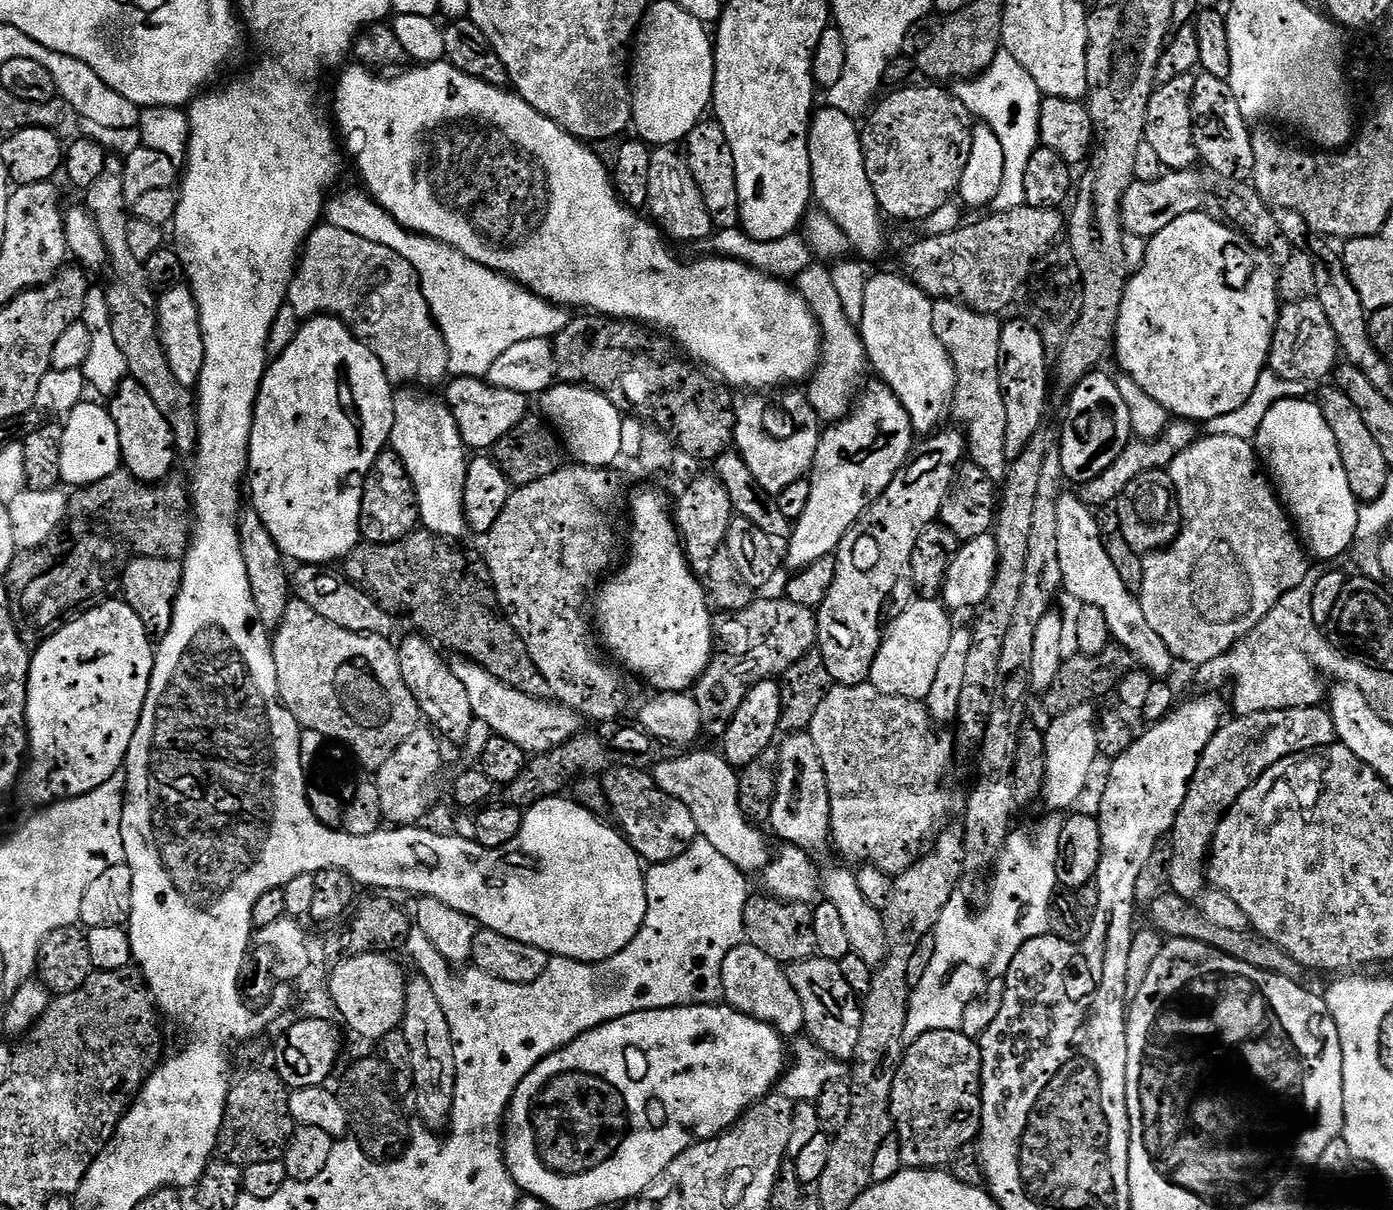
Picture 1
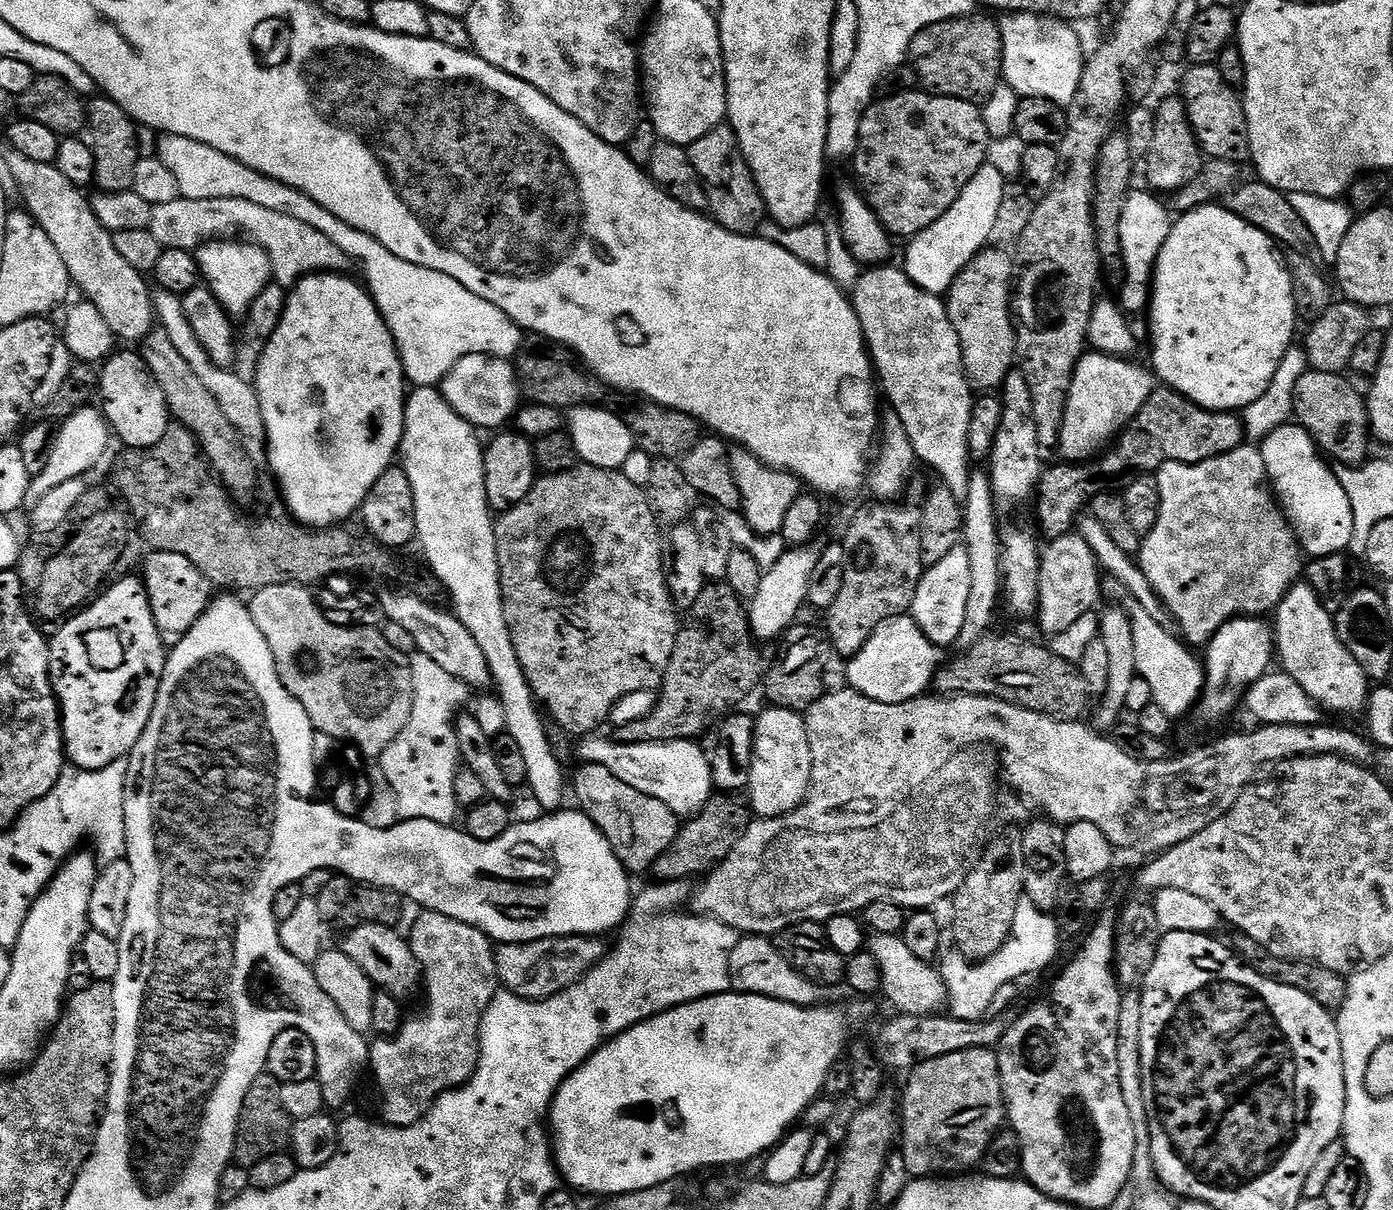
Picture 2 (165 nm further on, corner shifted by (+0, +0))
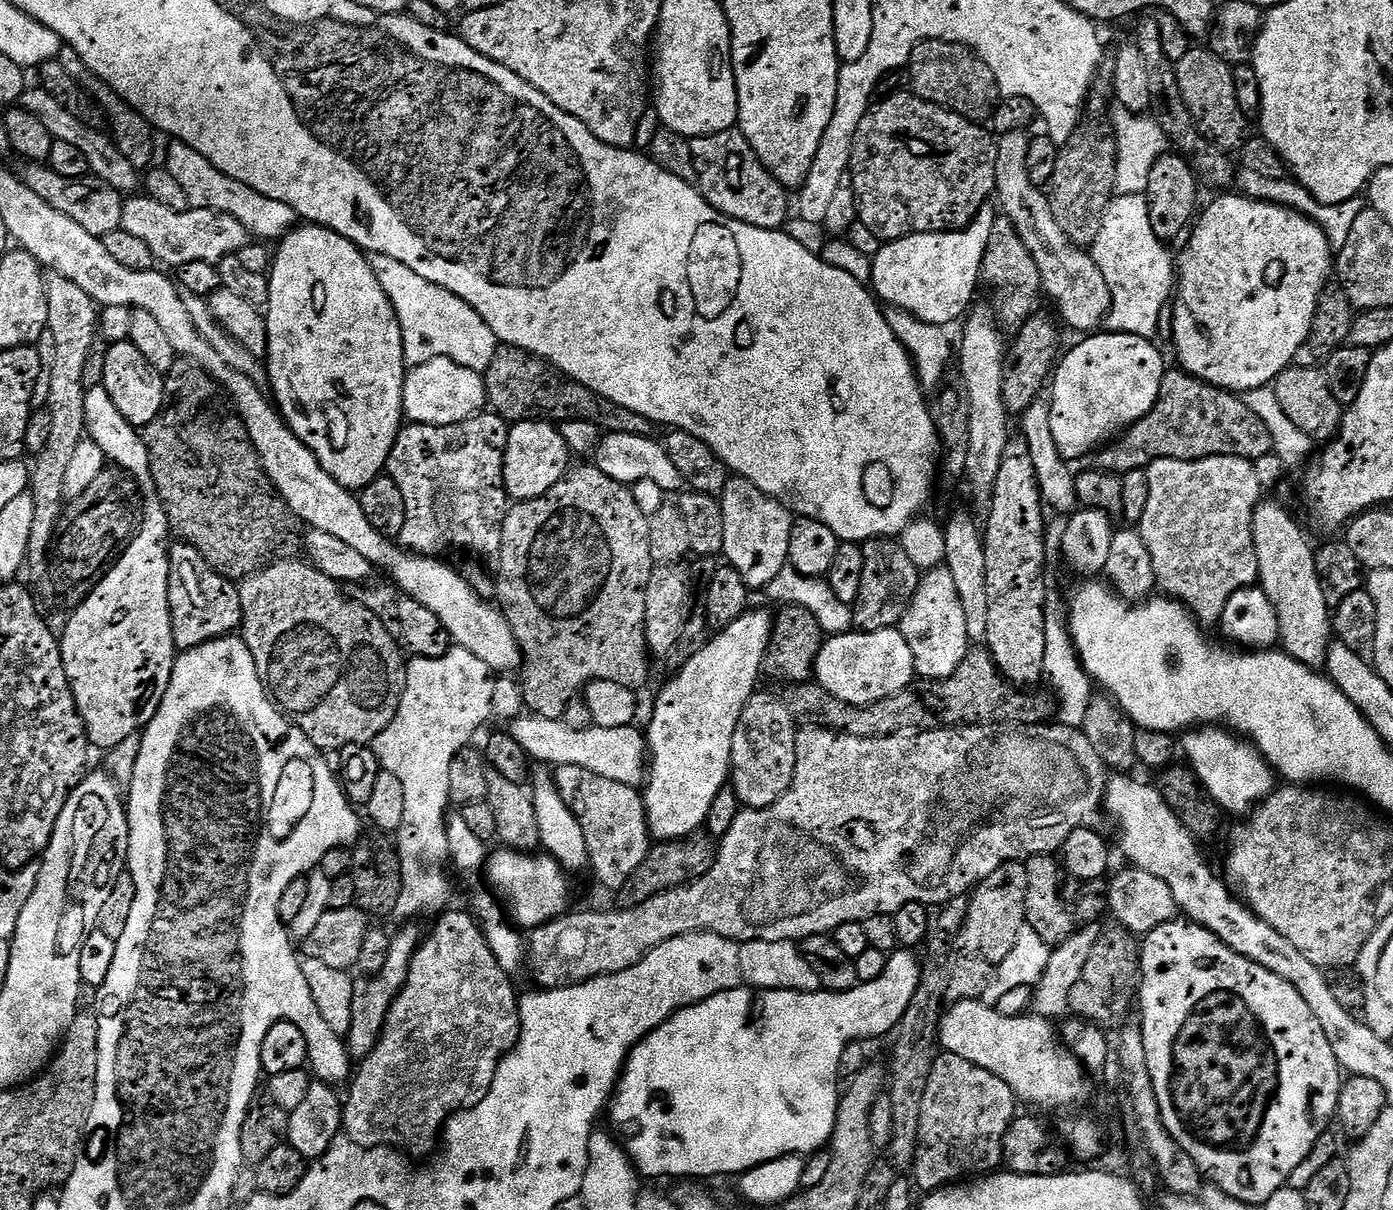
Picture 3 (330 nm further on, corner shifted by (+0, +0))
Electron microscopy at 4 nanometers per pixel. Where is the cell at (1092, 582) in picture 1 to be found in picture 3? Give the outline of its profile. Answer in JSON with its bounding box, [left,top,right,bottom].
[1182,726,1278,817]

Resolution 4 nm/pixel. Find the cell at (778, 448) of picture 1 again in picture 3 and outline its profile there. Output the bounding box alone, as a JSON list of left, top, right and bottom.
[718,474,794,590]

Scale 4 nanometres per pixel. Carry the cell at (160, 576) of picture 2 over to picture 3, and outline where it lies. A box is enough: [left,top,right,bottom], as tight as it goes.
[168,542,242,652]

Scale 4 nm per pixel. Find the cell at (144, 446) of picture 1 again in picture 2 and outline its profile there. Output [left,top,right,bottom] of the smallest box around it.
[98,351,170,449]

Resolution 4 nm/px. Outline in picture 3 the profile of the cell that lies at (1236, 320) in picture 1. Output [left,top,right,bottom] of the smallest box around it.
[1170,194,1334,394]

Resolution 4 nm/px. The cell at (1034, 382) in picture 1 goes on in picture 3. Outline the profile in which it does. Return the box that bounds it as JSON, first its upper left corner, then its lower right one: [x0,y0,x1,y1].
[982,438,1050,686]

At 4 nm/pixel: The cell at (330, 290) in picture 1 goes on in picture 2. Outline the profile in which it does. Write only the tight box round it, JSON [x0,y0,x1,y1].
[151,198,350,290]

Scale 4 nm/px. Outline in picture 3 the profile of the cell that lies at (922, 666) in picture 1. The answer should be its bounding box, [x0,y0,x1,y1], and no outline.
[814,627,915,706]

